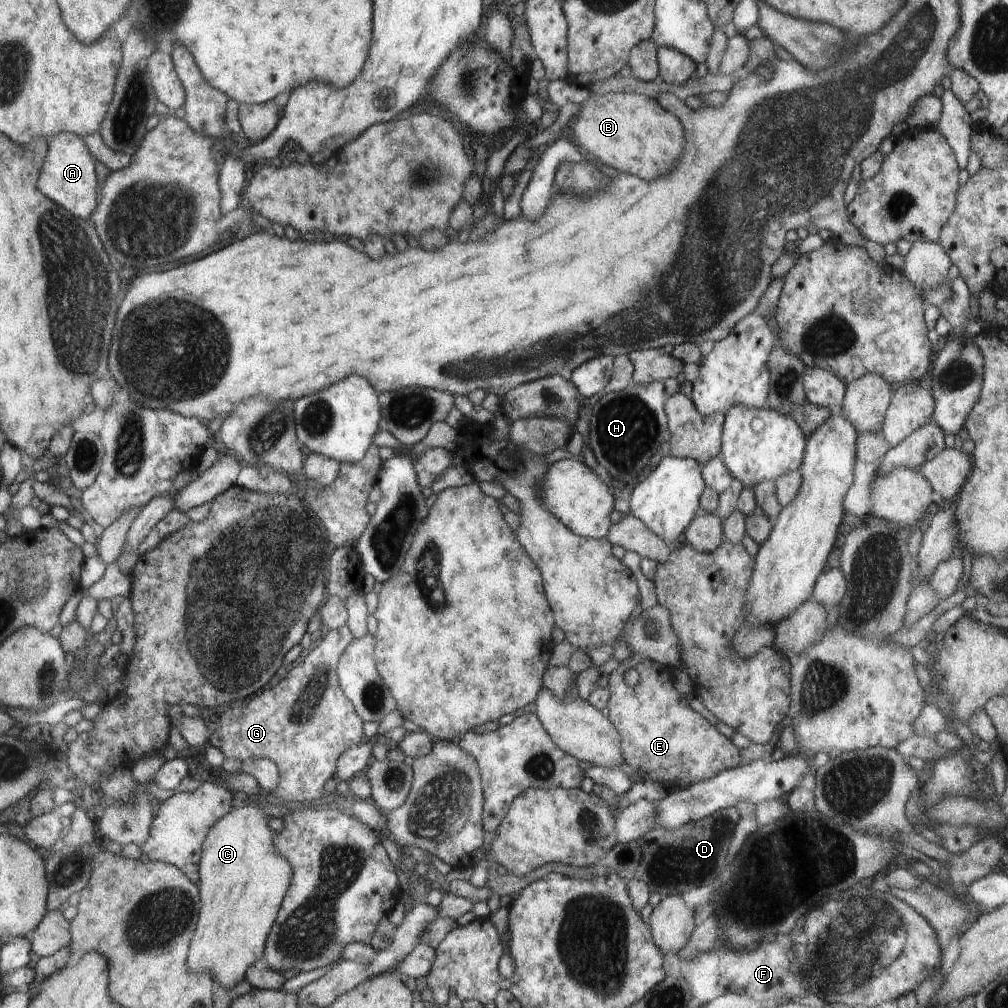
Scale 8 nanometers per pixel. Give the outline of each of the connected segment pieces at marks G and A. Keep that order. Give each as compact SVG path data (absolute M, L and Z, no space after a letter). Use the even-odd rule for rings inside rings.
M344 625L342 628L330 629L324 639L314 650L309 652L306 657L302 659L300 664L297 664L292 670L290 670L290 674L284 678L284 680L280 680L274 688L270 688L270 690L260 690L256 696L252 696L252 698L248 698L248 702L242 700L235 700L228 703L228 708L226 711L220 716L220 718L216 721L216 724L220 726L219 730L216 730L213 734L209 736L210 744L212 747L219 748L226 758L233 758L234 760L240 760L240 762L244 762L244 760L248 760L248 758L268 758L268 760L272 760L274 764L279 768L280 771L280 784L278 788L273 791L268 791L268 794L265 793L266 799L276 808L277 810L283 809L285 804L288 802L312 802L312 800L318 800L318 798L322 798L325 796L323 792L324 784L333 778L334 771L336 768L336 763L340 755L346 750L357 747L360 742L362 742L362 738L364 738L364 732L362 732L362 719L358 716L356 708L353 704L353 701L349 699L349 697L345 696L341 685L339 684L338 678L338 664L341 660L341 656L344 652L346 652L347 648L353 642L353 636L350 632L348 626Z
M61 133L49 142L49 150L43 163L38 188L51 201L61 205L74 217L88 220L97 208L100 186L95 158L81 136Z

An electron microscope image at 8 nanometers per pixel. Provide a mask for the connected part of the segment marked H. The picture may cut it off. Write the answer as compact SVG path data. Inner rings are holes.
M652 381L645 385L626 385L622 390L606 393L597 397L596 402L591 402L589 425L588 425L588 446L594 453L596 460L605 468L617 482L619 487L632 488L638 482L638 474L648 466L650 458L656 454L656 450L662 444L662 438L666 438L666 415L664 414L664 404L667 403L668 396L665 391L665 384L660 381Z

